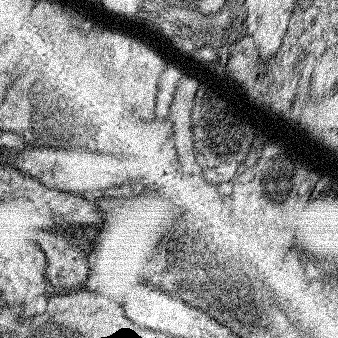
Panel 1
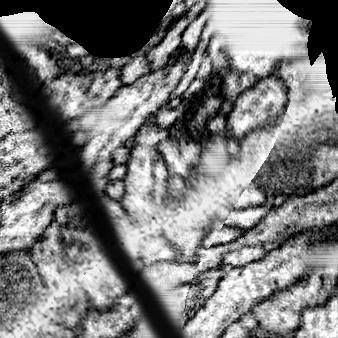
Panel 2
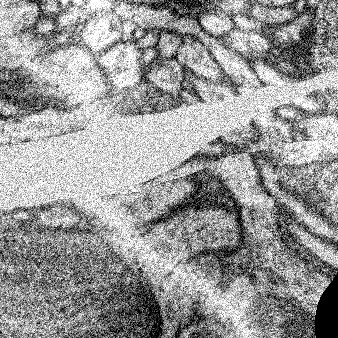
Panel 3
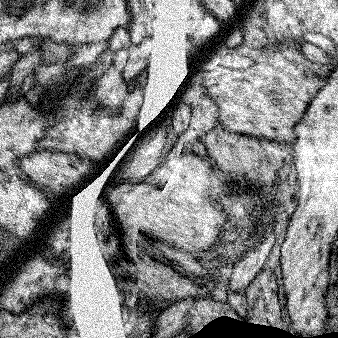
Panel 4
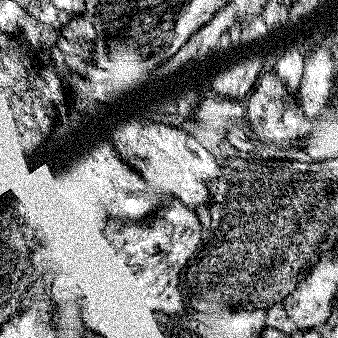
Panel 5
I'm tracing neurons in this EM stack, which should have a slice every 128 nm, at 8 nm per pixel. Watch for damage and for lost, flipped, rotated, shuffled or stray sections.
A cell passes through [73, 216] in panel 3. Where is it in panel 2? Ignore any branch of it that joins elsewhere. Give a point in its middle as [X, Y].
[239, 259]

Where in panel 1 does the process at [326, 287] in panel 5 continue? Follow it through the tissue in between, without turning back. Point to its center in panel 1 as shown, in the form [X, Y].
[66, 269]

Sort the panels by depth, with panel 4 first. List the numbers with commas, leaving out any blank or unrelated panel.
4, 5, 3, 1, 2

